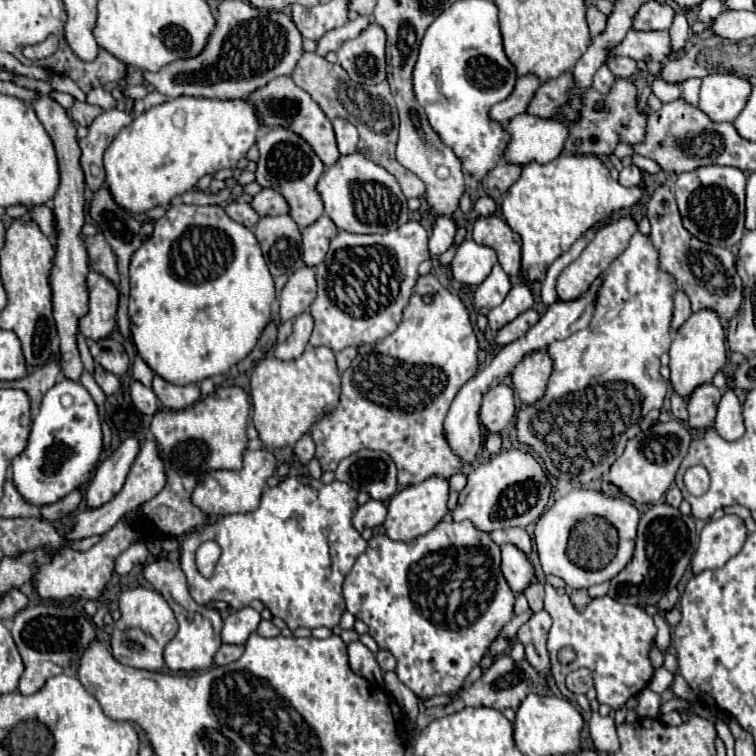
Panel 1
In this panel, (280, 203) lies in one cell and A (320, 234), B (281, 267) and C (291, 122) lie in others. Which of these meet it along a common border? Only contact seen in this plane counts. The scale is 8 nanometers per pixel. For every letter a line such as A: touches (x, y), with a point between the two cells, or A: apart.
A: apart
B: touches (274, 215)
C: apart

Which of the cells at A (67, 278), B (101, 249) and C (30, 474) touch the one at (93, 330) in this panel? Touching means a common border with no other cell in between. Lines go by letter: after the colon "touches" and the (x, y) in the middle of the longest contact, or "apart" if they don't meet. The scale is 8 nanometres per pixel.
A: touches (87, 301)
B: touches (105, 277)
C: apart

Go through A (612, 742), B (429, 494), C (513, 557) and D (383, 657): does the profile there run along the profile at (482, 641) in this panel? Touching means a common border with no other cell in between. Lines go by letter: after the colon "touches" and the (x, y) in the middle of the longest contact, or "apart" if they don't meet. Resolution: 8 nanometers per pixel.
A: apart
B: touches (414, 537)
C: touches (502, 572)
D: touches (391, 655)

